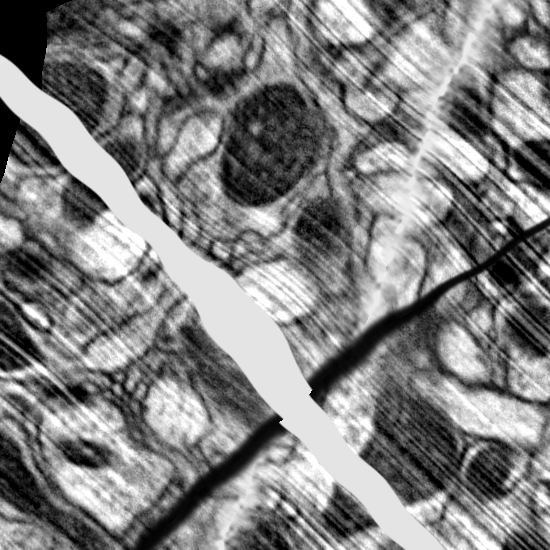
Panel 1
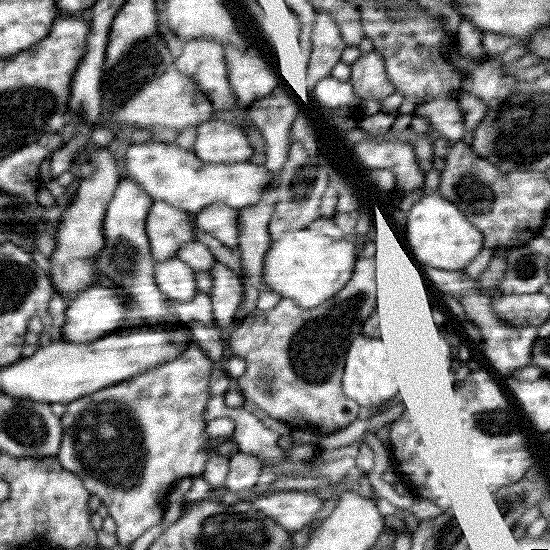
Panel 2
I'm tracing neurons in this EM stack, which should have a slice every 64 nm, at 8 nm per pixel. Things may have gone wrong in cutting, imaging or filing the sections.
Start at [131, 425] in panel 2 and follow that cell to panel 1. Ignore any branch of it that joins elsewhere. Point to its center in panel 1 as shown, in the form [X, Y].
[385, 453]

